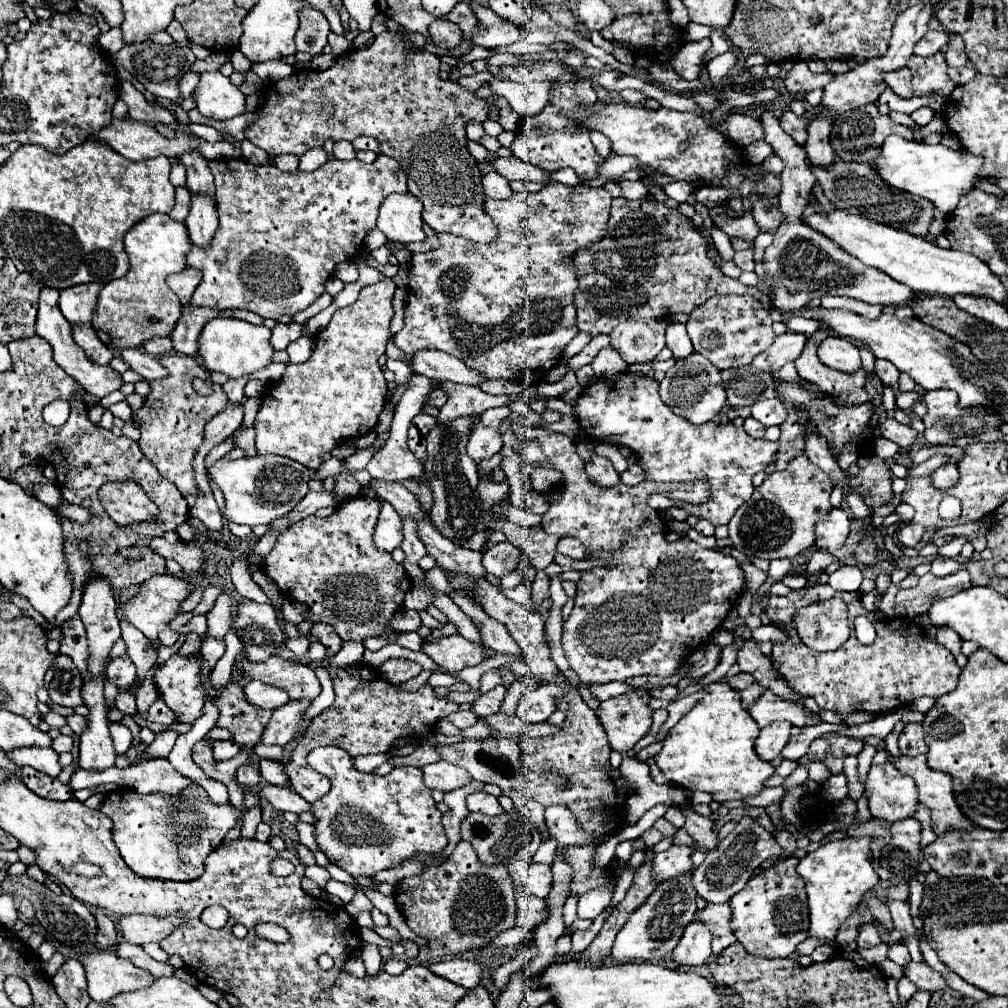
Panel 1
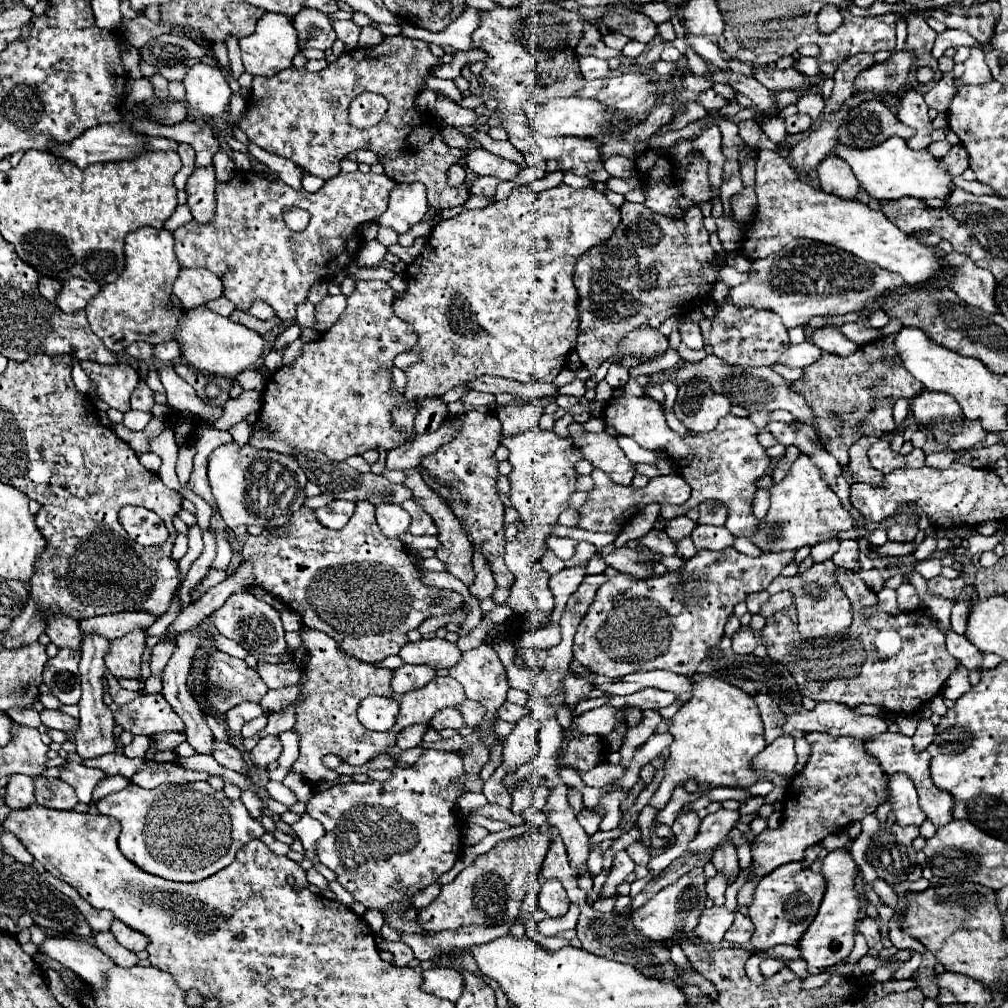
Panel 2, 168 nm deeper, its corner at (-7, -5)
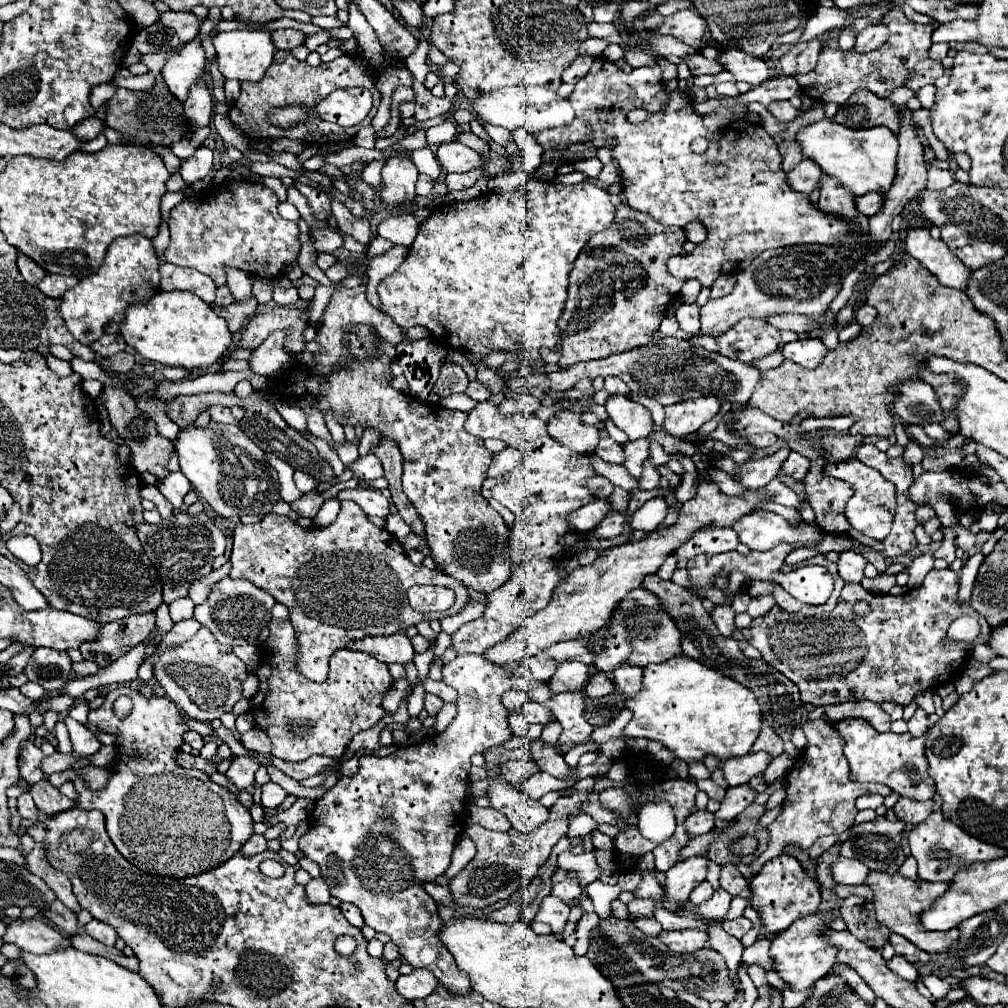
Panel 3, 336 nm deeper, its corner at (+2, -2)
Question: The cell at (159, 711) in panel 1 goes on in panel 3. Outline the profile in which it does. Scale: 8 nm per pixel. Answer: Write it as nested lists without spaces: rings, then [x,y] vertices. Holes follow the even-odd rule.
[[[120,686],[108,692],[104,704],[98,710],[90,710],[88,722],[96,724],[102,732],[118,734],[116,746],[120,752],[120,762],[112,770],[108,784],[98,792],[90,792],[80,778],[74,780],[78,792],[78,806],[100,810],[106,816],[106,830],[110,840],[114,842],[118,852],[124,854],[136,868],[140,868],[142,872],[172,876],[172,878],[196,876],[224,864],[254,834],[250,812],[234,798],[234,794],[228,788],[218,786],[208,778],[208,774],[200,770],[186,770],[176,764],[176,754],[182,746],[184,732],[188,732],[188,724],[172,700],[168,698],[148,700],[142,694],[138,694],[138,690]],[[118,696],[132,698],[134,708],[126,720],[118,720],[112,712],[112,704]]]

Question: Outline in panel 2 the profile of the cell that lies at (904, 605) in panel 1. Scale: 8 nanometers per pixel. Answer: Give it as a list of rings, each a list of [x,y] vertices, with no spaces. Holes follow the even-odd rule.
[[[887,588],[877,593],[879,603],[875,605],[877,611],[887,611],[887,613],[899,613],[897,604],[897,591],[895,589]]]

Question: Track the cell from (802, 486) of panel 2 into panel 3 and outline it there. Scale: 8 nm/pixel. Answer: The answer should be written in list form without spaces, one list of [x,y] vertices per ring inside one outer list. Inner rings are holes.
[[[790,452],[790,456],[788,456],[788,460],[782,464],[782,472],[786,474],[786,476],[790,476],[790,478],[794,478],[796,482],[802,482],[804,480],[804,476],[806,476],[806,472],[808,472],[808,458],[806,456],[802,456],[802,454],[798,454],[798,452]]]

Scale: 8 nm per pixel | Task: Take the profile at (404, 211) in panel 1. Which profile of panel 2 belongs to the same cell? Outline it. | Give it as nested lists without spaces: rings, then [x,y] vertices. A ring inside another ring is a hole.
[[[397,183],[389,193],[389,207],[377,219],[383,227],[393,227],[397,233],[407,233],[429,211],[423,183]]]

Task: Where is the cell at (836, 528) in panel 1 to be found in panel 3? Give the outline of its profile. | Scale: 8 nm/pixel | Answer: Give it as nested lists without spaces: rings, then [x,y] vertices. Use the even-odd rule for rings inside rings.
[[[846,550],[846,552],[840,552],[836,566],[838,566],[838,574],[844,582],[860,582],[864,578],[866,560],[862,558],[862,554],[858,554],[854,550]]]

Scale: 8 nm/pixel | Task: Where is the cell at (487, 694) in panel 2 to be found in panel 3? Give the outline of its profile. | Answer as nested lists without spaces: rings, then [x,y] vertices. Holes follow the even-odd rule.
[[[482,654],[456,656],[452,662],[444,664],[442,674],[444,682],[458,690],[458,714],[448,730],[414,746],[400,746],[392,756],[360,756],[358,772],[354,776],[340,776],[338,782],[316,800],[310,816],[310,828],[300,838],[300,850],[320,866],[330,894],[340,902],[358,906],[364,922],[376,932],[388,934],[400,948],[400,956],[410,962],[412,968],[432,970],[452,994],[466,996],[472,992],[470,980],[456,966],[454,956],[440,940],[444,922],[436,912],[436,902],[428,892],[424,892],[424,884],[448,870],[452,848],[462,834],[464,798],[472,754],[484,754],[488,748],[500,746],[510,738],[508,710],[502,706],[500,696],[512,688],[524,688],[526,692],[532,680],[506,674],[498,664],[486,660]]]

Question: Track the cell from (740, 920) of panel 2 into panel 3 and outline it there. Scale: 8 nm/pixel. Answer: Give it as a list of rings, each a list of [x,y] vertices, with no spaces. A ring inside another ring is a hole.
[[[740,916],[740,918],[734,918],[734,920],[724,920],[724,922],[722,922],[722,928],[724,928],[728,934],[732,934],[734,938],[740,940],[740,938],[752,928],[752,922],[750,922],[748,918]]]

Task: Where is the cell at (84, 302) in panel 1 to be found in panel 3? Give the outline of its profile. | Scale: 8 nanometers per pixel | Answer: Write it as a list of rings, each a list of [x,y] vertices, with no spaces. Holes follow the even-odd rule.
[[[46,274],[46,278],[38,284],[38,288],[50,298],[62,298],[64,292],[76,286],[76,276],[60,276],[60,274]]]

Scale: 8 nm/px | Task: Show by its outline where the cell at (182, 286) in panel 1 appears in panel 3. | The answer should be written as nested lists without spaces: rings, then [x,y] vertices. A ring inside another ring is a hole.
[[[162,264],[160,266],[160,290],[188,290],[196,296],[200,296],[204,302],[214,304],[216,300],[216,284],[210,276],[192,270],[192,268],[184,268],[184,266],[174,266],[174,264]]]

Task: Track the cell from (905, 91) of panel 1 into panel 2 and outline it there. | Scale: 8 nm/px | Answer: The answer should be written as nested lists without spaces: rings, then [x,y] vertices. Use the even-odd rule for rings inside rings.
[[[905,91],[901,95],[897,117],[901,123],[917,129],[917,133],[911,139],[907,139],[911,149],[919,151],[919,149],[929,147],[933,125],[931,125],[931,119],[927,115],[927,103],[925,103],[923,95],[919,95],[917,91]]]

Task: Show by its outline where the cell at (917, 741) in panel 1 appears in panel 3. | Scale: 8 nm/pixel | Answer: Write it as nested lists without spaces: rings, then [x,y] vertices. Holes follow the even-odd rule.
[[[916,710],[916,714],[908,720],[908,732],[918,738],[918,736],[924,736],[928,730],[928,714],[924,710]]]

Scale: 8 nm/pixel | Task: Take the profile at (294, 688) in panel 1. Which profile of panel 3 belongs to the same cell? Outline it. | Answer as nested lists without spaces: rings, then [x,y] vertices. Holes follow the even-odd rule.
[[[204,626],[192,640],[176,646],[170,652],[164,652],[154,666],[154,678],[166,690],[168,698],[188,718],[202,722],[220,718],[222,712],[230,712],[232,706],[242,698],[242,682],[236,680],[240,672],[244,672],[244,664],[232,652],[232,646],[222,646]]]

